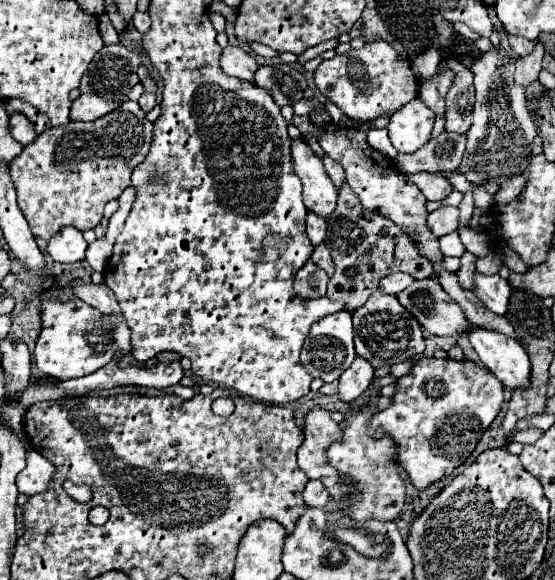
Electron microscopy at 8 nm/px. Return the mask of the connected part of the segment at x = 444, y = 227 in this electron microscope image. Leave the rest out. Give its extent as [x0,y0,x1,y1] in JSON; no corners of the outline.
[426,205,458,237]

